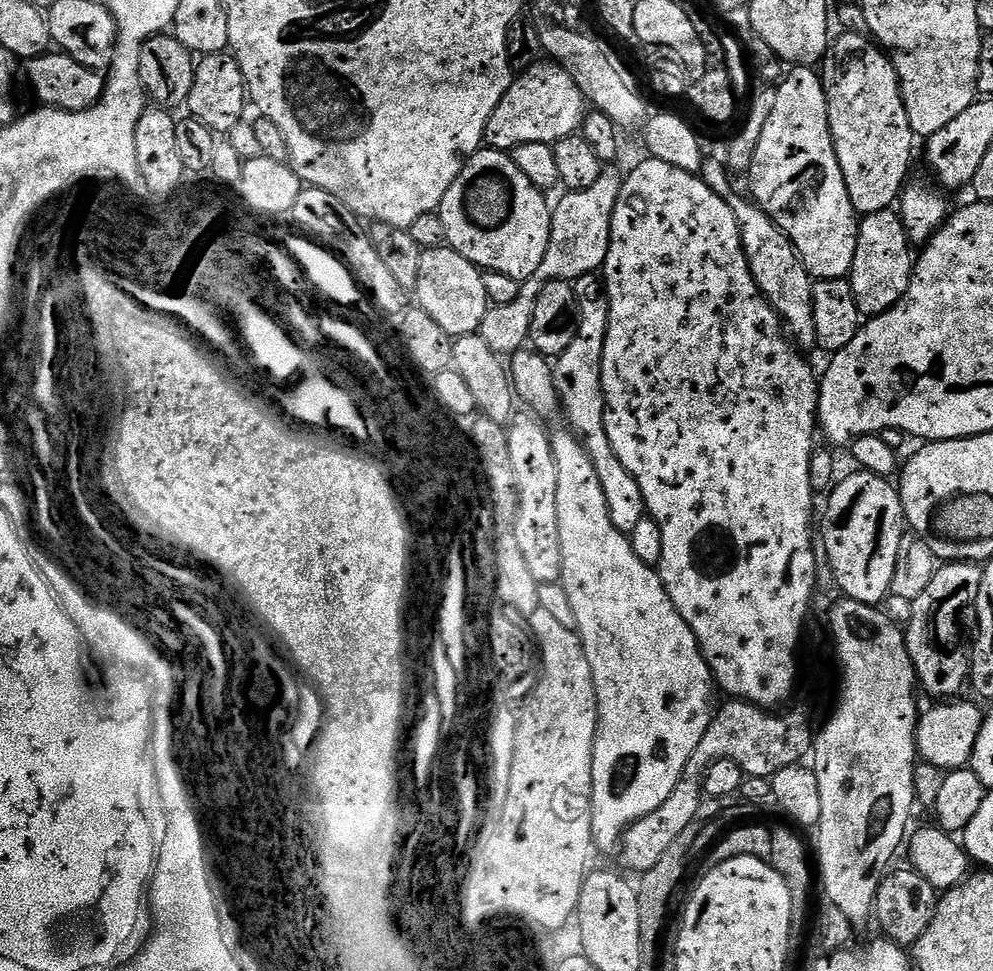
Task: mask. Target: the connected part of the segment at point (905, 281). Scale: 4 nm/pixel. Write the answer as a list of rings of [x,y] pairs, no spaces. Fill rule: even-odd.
[[[887,208],[861,219],[858,250],[854,250],[854,266],[850,273],[854,298],[861,313],[879,314],[894,307],[910,286],[913,267],[914,248],[908,242],[899,211]]]

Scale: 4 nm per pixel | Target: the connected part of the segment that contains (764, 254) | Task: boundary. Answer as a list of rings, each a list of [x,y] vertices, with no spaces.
[[[751,199],[731,201],[734,210],[734,218],[740,227],[740,237],[744,253],[748,259],[748,265],[752,271],[752,277],[756,279],[756,284],[760,287],[760,293],[765,296],[773,310],[780,315],[781,321],[789,333],[794,337],[795,343],[800,346],[816,344],[816,322],[814,320],[814,306],[812,305],[812,285],[814,283],[811,276],[808,275],[806,266],[800,260],[796,248],[784,232],[783,228],[776,225],[775,219],[769,216],[759,204]]]

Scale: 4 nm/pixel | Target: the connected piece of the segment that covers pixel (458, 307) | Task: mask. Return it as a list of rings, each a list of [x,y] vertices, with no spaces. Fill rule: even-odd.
[[[450,247],[429,248],[420,253],[420,270],[418,282],[414,289],[414,296],[420,299],[420,308],[427,319],[432,320],[449,337],[457,338],[472,333],[479,333],[480,325],[484,323],[484,315],[490,310],[490,301],[486,287],[483,286],[484,272],[471,264],[462,254],[458,254]]]

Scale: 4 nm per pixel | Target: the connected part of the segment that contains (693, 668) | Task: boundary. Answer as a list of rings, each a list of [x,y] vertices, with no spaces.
[[[571,431],[551,433],[552,453],[556,459],[556,469],[558,470],[558,494],[556,495],[556,505],[558,506],[558,534],[560,535],[560,545],[562,546],[562,570],[560,571],[559,583],[565,588],[570,606],[573,607],[574,615],[577,619],[576,632],[579,643],[584,649],[586,658],[590,662],[590,670],[594,678],[596,687],[596,707],[598,715],[596,718],[596,741],[592,751],[592,843],[597,849],[604,852],[615,853],[622,840],[622,833],[629,824],[635,820],[641,820],[644,816],[649,816],[678,786],[694,750],[698,750],[698,742],[706,734],[714,715],[714,703],[712,704],[712,688],[714,689],[714,677],[712,667],[704,659],[704,651],[700,649],[700,643],[696,640],[696,635],[690,630],[690,626],[678,614],[666,586],[660,580],[660,573],[655,567],[642,562],[638,554],[634,554],[631,539],[625,533],[620,532],[610,522],[610,510],[606,502],[606,494],[602,494],[602,482],[598,482],[598,470],[594,470],[594,462],[588,457],[588,452],[584,445]]]

